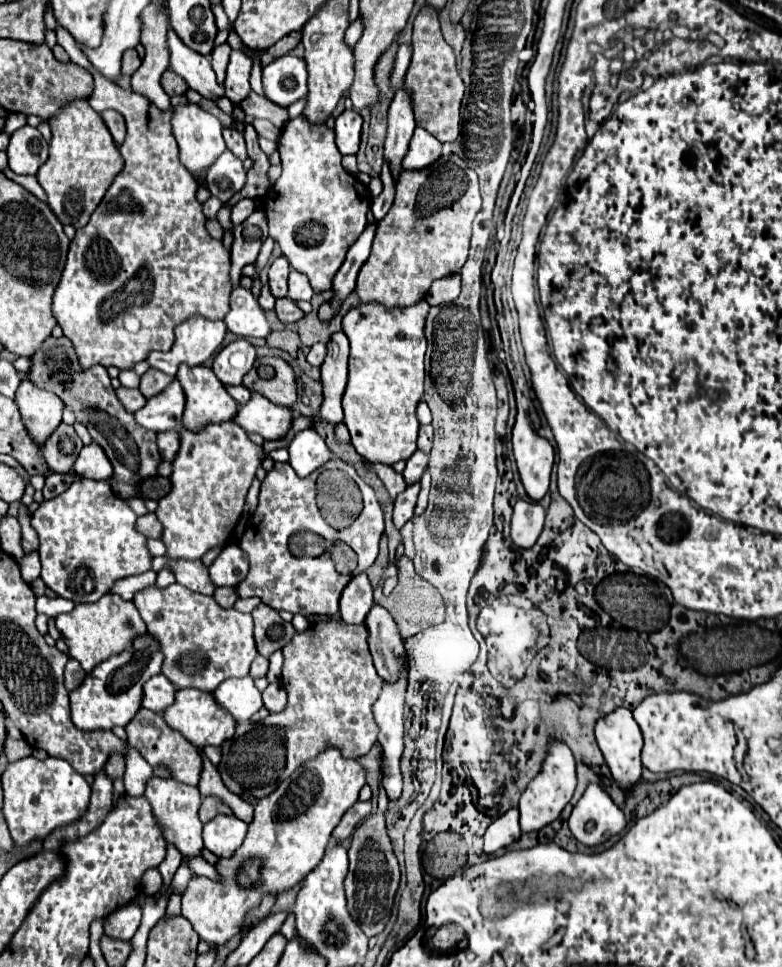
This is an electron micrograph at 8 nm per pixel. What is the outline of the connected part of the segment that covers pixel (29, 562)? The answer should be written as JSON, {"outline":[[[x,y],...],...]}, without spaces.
{"outline":[[[33,550],[33,554],[25,554],[19,562],[21,566],[21,576],[27,584],[31,584],[35,578],[39,578],[39,572],[41,572],[41,562],[37,558],[37,550]]]}

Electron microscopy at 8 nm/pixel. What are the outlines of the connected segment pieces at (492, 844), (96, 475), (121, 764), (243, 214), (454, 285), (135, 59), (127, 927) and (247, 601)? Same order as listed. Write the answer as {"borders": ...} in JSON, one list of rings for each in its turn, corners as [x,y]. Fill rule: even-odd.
{"borders":[[[[511,808],[507,810],[503,816],[499,816],[497,820],[491,822],[491,826],[487,828],[483,840],[483,852],[485,854],[493,854],[497,850],[501,850],[503,846],[509,846],[511,842],[515,842],[521,836],[521,828],[519,828],[519,810]]],[[[91,442],[89,446],[83,446],[73,470],[79,476],[91,478],[91,480],[109,480],[113,476],[113,466],[107,454],[95,442]]],[[[113,754],[113,756],[109,758],[109,762],[105,764],[105,774],[109,776],[111,782],[123,778],[123,774],[125,774],[125,760],[123,760],[123,756]]],[[[249,198],[239,200],[239,202],[233,206],[233,210],[231,210],[231,222],[233,222],[233,226],[239,226],[245,218],[249,218],[249,214],[251,214],[253,210],[255,210],[253,200],[249,200]]],[[[451,274],[451,276],[445,276],[437,282],[433,282],[433,286],[431,286],[429,294],[425,296],[425,300],[431,306],[441,306],[441,304],[453,302],[459,296],[459,290],[461,290],[461,276]]],[[[127,50],[123,54],[123,74],[131,76],[139,66],[141,66],[141,58],[139,58],[137,50]]],[[[135,904],[123,906],[121,910],[115,910],[113,914],[109,914],[109,918],[105,918],[105,936],[127,942],[133,938],[139,922],[141,922],[141,908]]],[[[258,597],[237,598],[233,608],[239,610],[239,612],[251,613],[260,603],[261,600]]]]}

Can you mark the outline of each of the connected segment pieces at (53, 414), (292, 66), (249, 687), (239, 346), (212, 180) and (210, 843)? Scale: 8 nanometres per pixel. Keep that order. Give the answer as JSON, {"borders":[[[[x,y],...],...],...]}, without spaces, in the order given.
{"borders":[[[[25,378],[17,390],[15,402],[21,410],[23,424],[31,440],[39,448],[45,446],[49,434],[53,434],[53,430],[57,430],[57,426],[61,424],[61,398],[57,398],[53,392],[39,390],[35,384],[29,382],[29,378]]],[[[285,54],[263,68],[265,96],[279,104],[289,106],[307,96],[307,66],[303,58]]],[[[251,676],[229,678],[221,682],[221,686],[217,686],[213,696],[217,704],[225,708],[237,722],[249,720],[263,706],[261,692],[255,688]]],[[[245,338],[227,344],[213,362],[213,372],[223,384],[241,384],[243,376],[253,368],[255,346]]],[[[225,150],[207,170],[207,188],[221,202],[231,200],[231,196],[237,194],[245,186],[245,182],[247,170],[243,168],[243,162],[237,160],[229,150]]],[[[217,814],[213,820],[203,824],[205,848],[215,856],[233,856],[247,834],[247,824],[231,814]]]]}

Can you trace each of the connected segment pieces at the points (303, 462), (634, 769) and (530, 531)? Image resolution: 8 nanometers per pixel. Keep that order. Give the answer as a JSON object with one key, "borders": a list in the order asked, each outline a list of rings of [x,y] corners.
{"borders":[[[[315,430],[297,432],[289,444],[289,464],[301,478],[321,468],[329,458],[331,452],[325,440]]],[[[617,708],[617,710],[605,714],[603,718],[599,718],[597,724],[595,724],[595,736],[597,736],[597,744],[599,744],[599,748],[601,748],[603,756],[605,756],[605,762],[607,762],[607,766],[609,766],[615,782],[617,782],[623,790],[631,788],[631,786],[641,778],[641,768],[643,768],[641,758],[639,758],[641,746],[643,746],[641,728],[637,726],[631,710],[627,710],[627,708]]],[[[517,500],[515,512],[511,518],[511,538],[521,548],[531,548],[541,530],[545,520],[545,508],[533,500]]]]}

